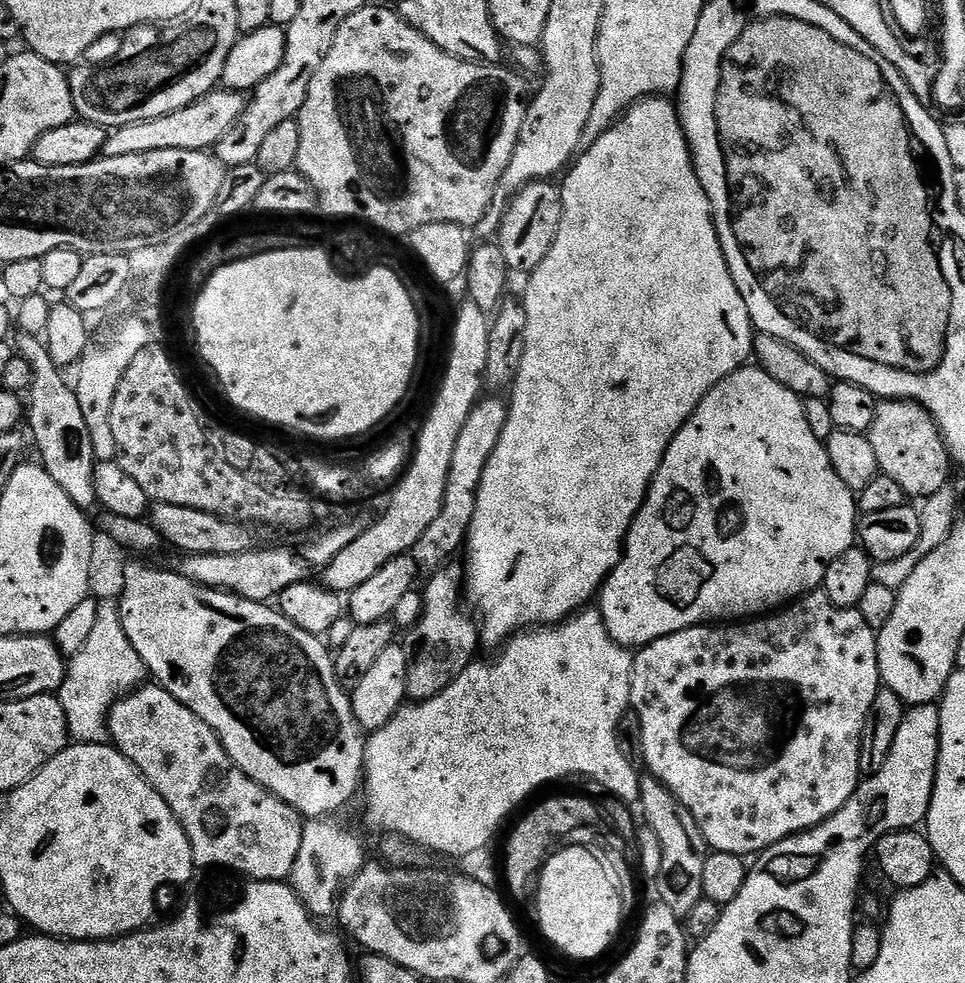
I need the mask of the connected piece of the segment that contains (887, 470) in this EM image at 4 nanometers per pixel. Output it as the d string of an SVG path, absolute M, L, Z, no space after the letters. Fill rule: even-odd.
M881 399L866 435L870 446L874 446L881 473L886 478L894 478L902 486L905 497L933 496L949 483L948 451L932 417L919 404L911 400Z

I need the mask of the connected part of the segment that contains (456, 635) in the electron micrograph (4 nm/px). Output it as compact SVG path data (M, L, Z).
M447 564L427 577L428 585L422 588L424 608L418 622L407 629L405 636L408 637L403 637L403 646L408 651L406 690L409 701L429 700L442 694L442 690L477 659L476 647L482 644L480 629L473 613L462 603L462 581L466 572L458 564Z

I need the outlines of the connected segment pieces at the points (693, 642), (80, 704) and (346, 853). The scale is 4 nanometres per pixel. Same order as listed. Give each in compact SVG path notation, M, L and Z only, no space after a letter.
M817 590L800 597L775 614L752 618L747 622L728 622L723 626L687 628L658 638L635 653L632 662L630 708L640 723L643 767L648 767L645 769L665 784L676 795L678 802L682 802L682 806L690 810L690 814L694 814L694 822L698 822L698 830L702 830L704 841L712 852L729 852L735 856L751 857L782 842L787 836L795 836L797 832L804 832L821 824L823 820L828 820L838 810L842 810L842 806L846 806L850 794L854 794L862 779L862 730L866 726L870 706L874 706L874 698L882 687L878 670L877 635L877 629L871 628L866 618L862 618L859 607L834 606L834 602L830 602L823 590Z
M98 603L98 618L94 630L90 630L90 638L86 642L83 652L71 657L64 673L64 681L58 693L62 702L62 710L66 710L69 737L78 744L106 744L109 743L108 711L114 707L117 700L121 700L128 693L136 691L146 680L146 669L142 658L134 650L130 638L126 638L126 630L122 630L122 618L119 607L115 603Z
M312 818L302 830L302 847L292 867L290 883L306 910L314 918L328 916L337 911L342 882L353 880L366 863L364 848L356 836L351 836L344 828L332 824L328 818Z

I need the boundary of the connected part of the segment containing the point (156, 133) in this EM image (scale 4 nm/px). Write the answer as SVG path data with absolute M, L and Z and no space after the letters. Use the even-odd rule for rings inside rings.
M227 90L207 92L201 100L196 100L174 114L166 114L162 118L154 118L109 131L103 155L110 158L122 158L122 154L142 154L150 150L199 152L211 149L238 122L238 118L244 113L245 103L245 97L239 92Z

